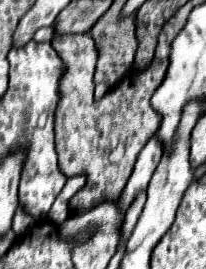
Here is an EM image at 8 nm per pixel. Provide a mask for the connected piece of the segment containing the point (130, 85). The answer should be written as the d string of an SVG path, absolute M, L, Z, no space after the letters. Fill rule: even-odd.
M173 16L163 26L163 30L159 34L159 44L157 44L157 50L155 50L155 58L149 64L149 68L145 68L141 72L135 70L133 74L127 74L123 78L123 82L119 82L117 86L113 86L97 102L94 99L95 83L92 78L98 57L94 40L91 40L89 34L57 34L53 38L53 48L57 50L59 58L65 64L65 70L63 70L63 76L61 76L61 82L59 82L59 104L57 104L57 110L55 110L55 144L57 144L57 154L59 154L59 166L61 166L61 172L65 176L79 176L79 174L83 174L87 178L83 190L79 190L79 194L75 194L75 198L71 198L71 202L69 202L71 216L89 212L91 208L95 208L99 204L105 204L105 202L115 202L119 198L119 194L123 192L123 186L127 184L127 178L131 176L131 170L133 170L133 164L135 164L135 158L137 158L139 150L149 142L149 138L159 128L161 120L159 120L159 114L151 108L149 98L157 90L157 86L163 82L165 70L167 70L167 64L169 64L169 44L179 34L179 30L185 24L185 20L187 20L187 16ZM121 144L125 146L123 158L117 164L115 162L111 164L109 154L117 146L121 146Z

